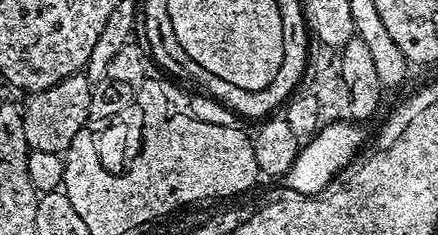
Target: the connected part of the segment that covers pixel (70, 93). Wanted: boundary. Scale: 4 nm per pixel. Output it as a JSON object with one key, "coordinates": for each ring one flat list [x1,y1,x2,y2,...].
{"coordinates":[[75,74,56,82,50,88,45,88,43,92,33,93,26,104,26,109,20,112,22,122,22,136,26,140,27,149,35,152,57,152,65,153,66,149,71,147,79,139,78,131,85,124,88,124,90,115,88,114,88,102,90,101,91,81,85,75]]}

